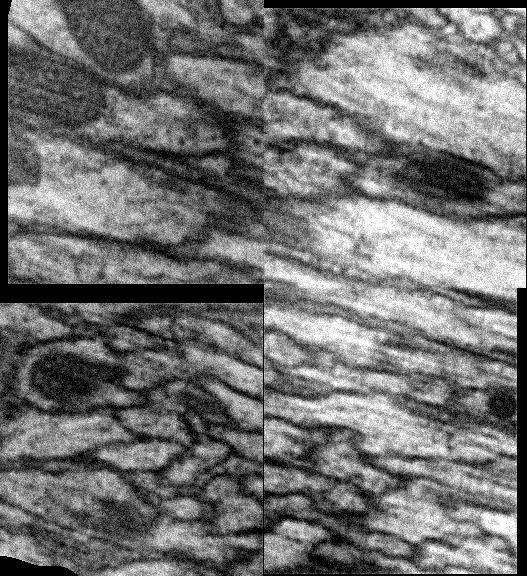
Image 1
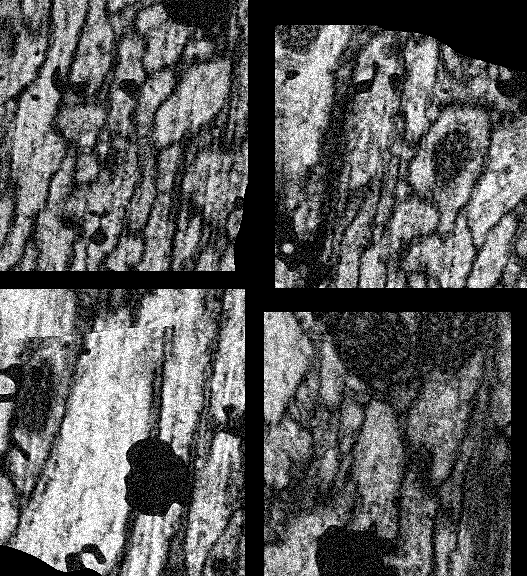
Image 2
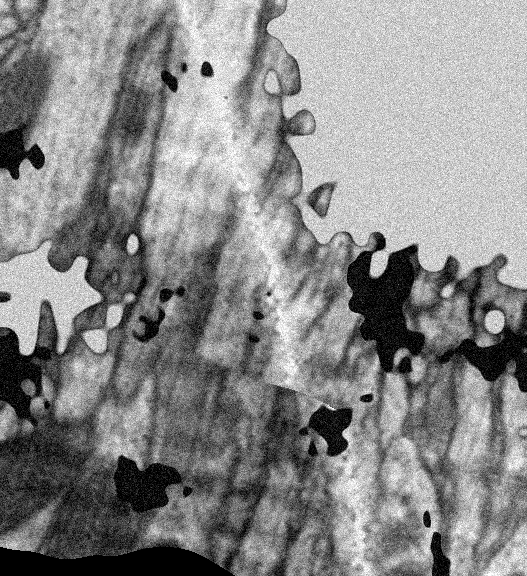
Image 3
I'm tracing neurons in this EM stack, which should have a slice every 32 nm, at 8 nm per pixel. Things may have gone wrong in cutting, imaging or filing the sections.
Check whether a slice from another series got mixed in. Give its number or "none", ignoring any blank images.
none

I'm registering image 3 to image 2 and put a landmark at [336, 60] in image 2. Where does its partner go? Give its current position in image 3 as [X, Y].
[212, 548]

